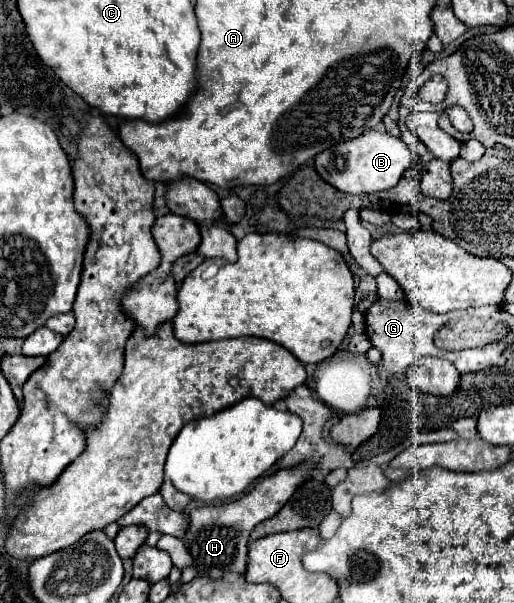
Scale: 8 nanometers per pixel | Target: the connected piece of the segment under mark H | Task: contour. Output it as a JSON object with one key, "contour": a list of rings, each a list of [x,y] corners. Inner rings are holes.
{"contour":[[[296,466],[296,470],[280,470],[272,476],[266,476],[256,482],[256,486],[244,494],[242,498],[220,504],[220,506],[202,506],[196,510],[190,510],[188,514],[188,528],[184,538],[174,536],[162,536],[158,540],[158,548],[168,552],[174,566],[178,570],[184,570],[188,566],[194,566],[198,574],[206,574],[212,580],[224,578],[224,574],[234,572],[242,574],[246,570],[246,546],[250,532],[256,524],[272,518],[280,512],[280,508],[288,502],[292,492],[308,478],[312,466]]]}

